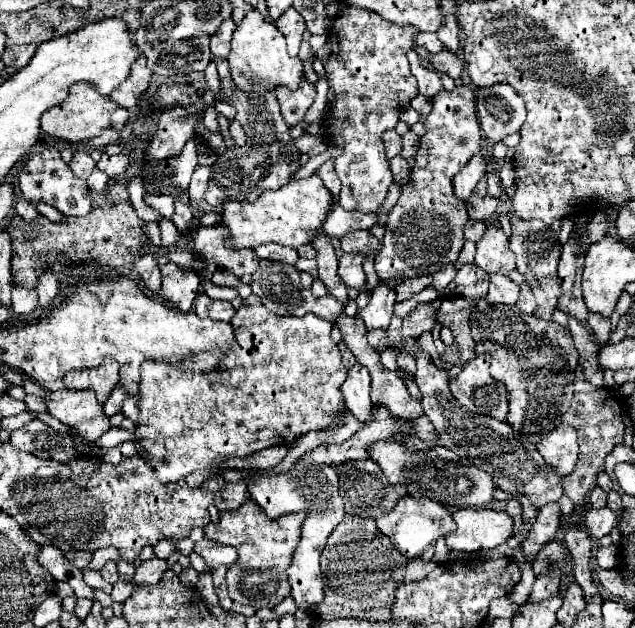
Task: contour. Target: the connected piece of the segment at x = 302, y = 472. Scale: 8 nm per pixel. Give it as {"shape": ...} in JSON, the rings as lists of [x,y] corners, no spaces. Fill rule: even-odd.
{"shape":[[[295,462],[291,470],[279,474],[263,474],[259,470],[243,470],[243,482],[249,488],[251,500],[257,502],[267,516],[281,516],[293,512],[307,512],[305,522],[301,524],[301,538],[293,552],[291,564],[287,568],[291,596],[301,610],[309,610],[313,604],[323,600],[323,582],[319,570],[319,556],[335,526],[341,522],[345,508],[339,496],[339,478],[335,468],[329,464],[307,464]]]}

